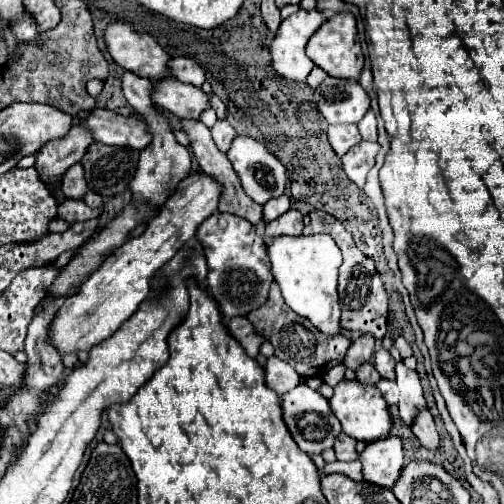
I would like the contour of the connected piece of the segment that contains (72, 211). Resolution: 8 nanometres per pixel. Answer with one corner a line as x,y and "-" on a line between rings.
65,199
61,205
59,205
59,211
57,211
57,217
65,219
67,223
75,223
75,221
87,221
87,219
93,219
93,217
99,217
103,213
103,209
91,209
85,205
85,201
81,199

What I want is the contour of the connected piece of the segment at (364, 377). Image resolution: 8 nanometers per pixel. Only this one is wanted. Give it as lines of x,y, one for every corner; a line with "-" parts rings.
363,363
363,365
357,369
357,381
361,381
361,383
375,385
379,379
381,379
381,375
377,373
377,369
375,369
373,363

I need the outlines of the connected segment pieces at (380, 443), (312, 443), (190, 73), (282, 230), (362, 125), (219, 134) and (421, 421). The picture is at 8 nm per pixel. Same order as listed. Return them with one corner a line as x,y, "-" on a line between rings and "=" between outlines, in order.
387,435
373,443
367,443
365,451
359,455
363,463
363,479
377,483
381,487
393,487
393,481
403,469
403,443
397,435
=
299,385
293,391
285,393
281,401
283,401
283,419
301,451
305,451
307,455
321,455
325,449
333,447
337,435
341,433
341,423
337,421
337,417
329,407
329,401
321,393
317,393
309,385
=
175,57
175,59
169,61
169,67
171,67
173,77
183,81
183,83
201,87
203,81
205,81
203,69
193,59
189,59
189,57
=
289,209
275,221
269,221
265,225
265,235
275,237
275,235
299,235
303,231
303,215
297,209
=
369,109
365,113
365,117
359,121
359,131
361,131
361,137
367,139
367,141
377,141
377,119
375,119
375,113
373,109
=
217,120
211,128
211,135
218,149
226,154
236,137
236,131
228,121
=
429,411
419,413
419,417
413,423
413,429
411,431
415,433
415,437
421,441
421,445
425,449
431,449
431,451
439,451
441,449
441,439
439,439
439,433
437,433
433,415

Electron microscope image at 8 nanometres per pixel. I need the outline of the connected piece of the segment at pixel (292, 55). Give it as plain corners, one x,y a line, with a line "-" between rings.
299,9
281,21
281,27
271,41
271,57
273,69
291,81
305,81
311,69
315,67
305,53
305,45
309,37
327,21
323,11
319,9

